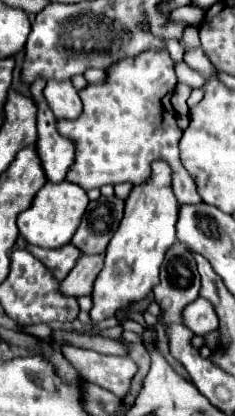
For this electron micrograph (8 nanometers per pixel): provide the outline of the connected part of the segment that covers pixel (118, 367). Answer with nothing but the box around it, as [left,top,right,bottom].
[62,345,136,397]

